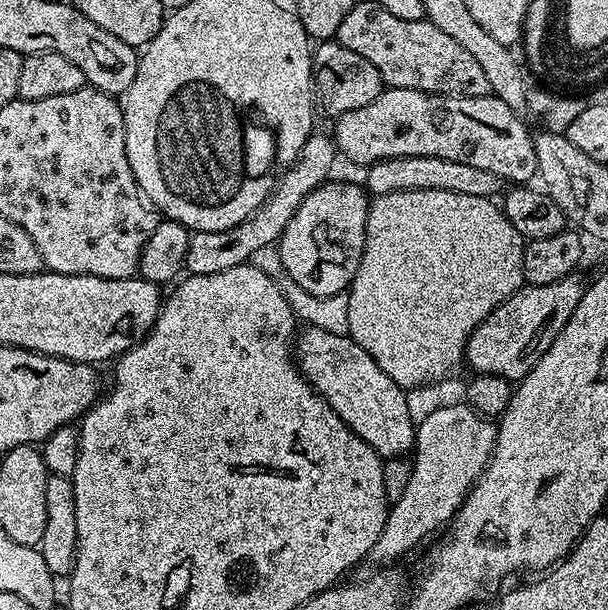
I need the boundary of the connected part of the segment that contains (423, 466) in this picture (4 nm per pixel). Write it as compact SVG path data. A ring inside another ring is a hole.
M446 404L443 408L434 408L423 420L417 421L414 429L414 446L412 449L412 478L408 478L408 486L404 486L404 494L389 505L386 514L386 525L376 538L376 546L372 546L369 559L386 560L382 562L398 562L405 552L410 552L425 536L430 536L438 527L449 525L458 507L466 501L470 487L480 478L485 470L490 455L494 452L494 443L498 430L493 419L481 416L469 404Z

